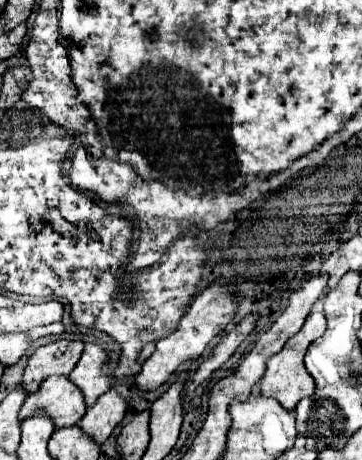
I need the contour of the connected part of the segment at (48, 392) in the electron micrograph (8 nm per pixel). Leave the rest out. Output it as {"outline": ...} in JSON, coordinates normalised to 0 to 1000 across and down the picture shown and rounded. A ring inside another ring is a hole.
{"outline":[[[141,817],[97,857],[69,870],[52,896],[52,913],[64,917],[64,909],[80,909],[86,900],[97,900],[97,891],[119,891],[119,900],[130,900],[152,917],[157,935],[207,926],[235,900],[235,874],[224,848],[196,835],[185,817]]]}

